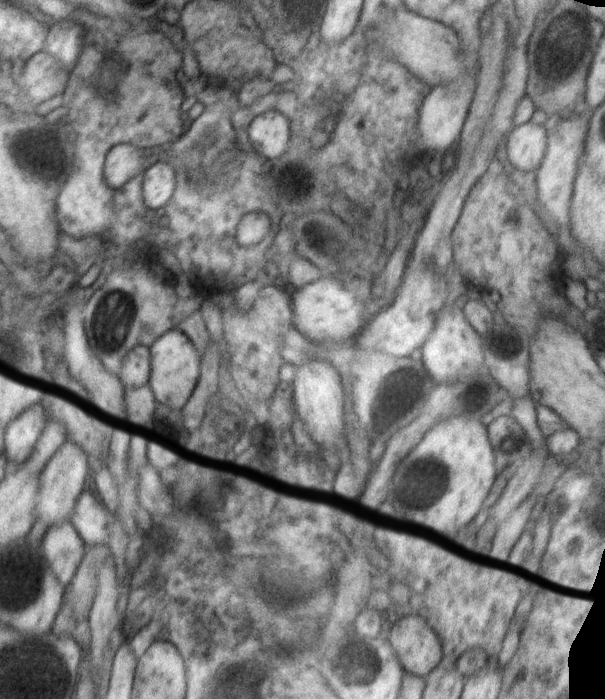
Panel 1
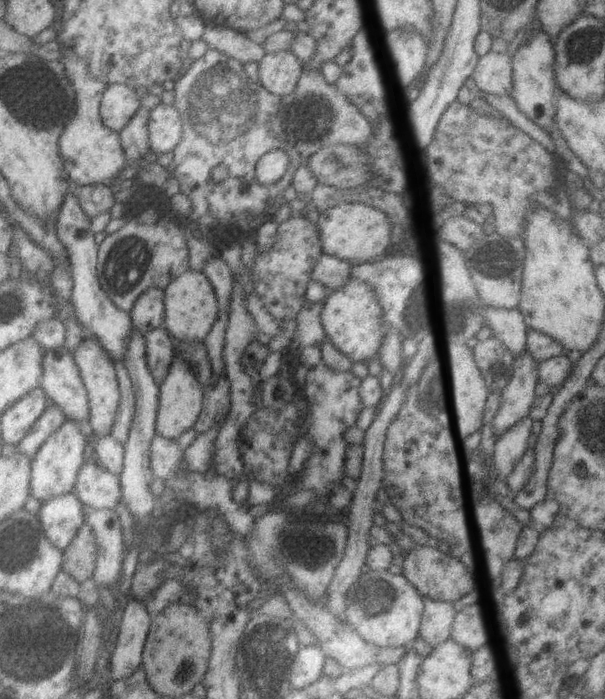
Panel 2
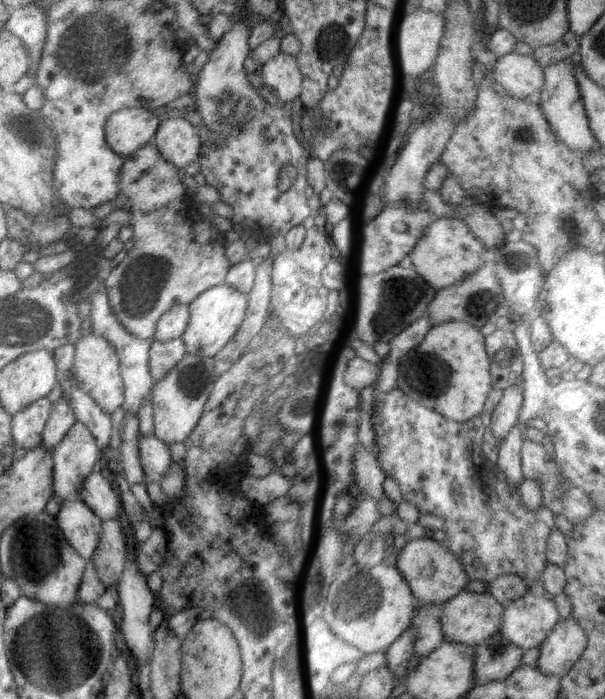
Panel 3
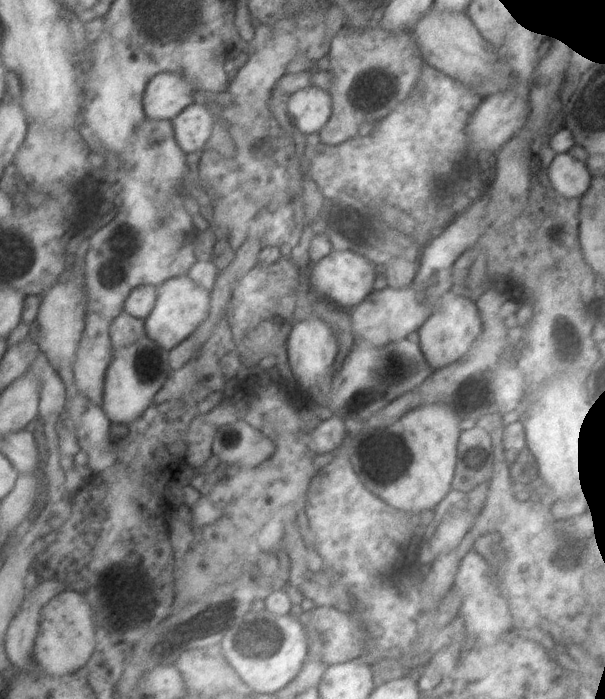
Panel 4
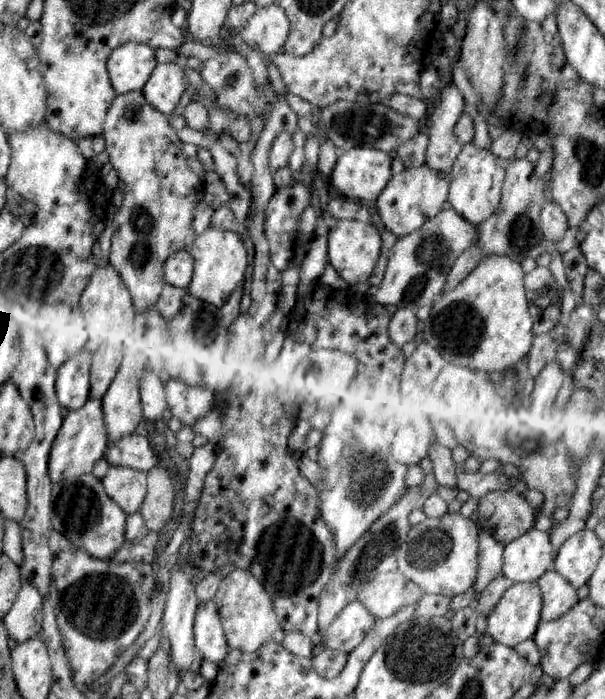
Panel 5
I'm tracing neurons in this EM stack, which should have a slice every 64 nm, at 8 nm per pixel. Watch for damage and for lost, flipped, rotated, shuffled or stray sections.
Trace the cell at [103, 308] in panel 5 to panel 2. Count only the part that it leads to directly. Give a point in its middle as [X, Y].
[96, 370]

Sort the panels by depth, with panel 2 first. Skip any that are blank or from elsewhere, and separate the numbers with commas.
2, 1, 3, 4, 5

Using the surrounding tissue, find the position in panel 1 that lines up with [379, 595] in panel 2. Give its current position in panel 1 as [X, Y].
[364, 666]

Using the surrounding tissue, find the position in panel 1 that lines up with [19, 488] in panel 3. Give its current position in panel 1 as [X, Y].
[9, 504]

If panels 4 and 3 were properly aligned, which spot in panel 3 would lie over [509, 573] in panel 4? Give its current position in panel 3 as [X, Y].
[568, 452]

